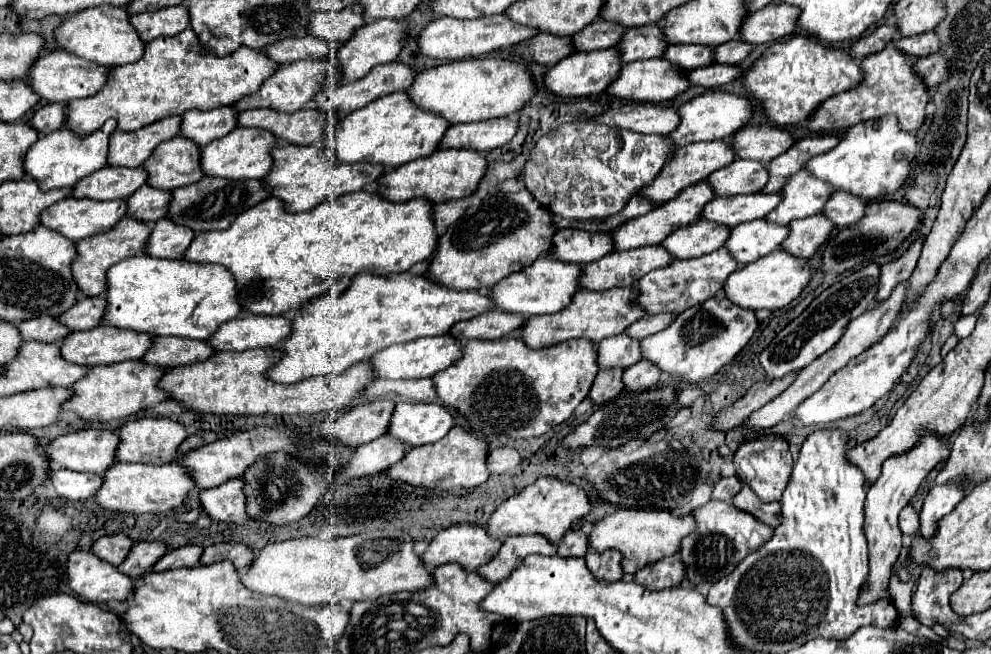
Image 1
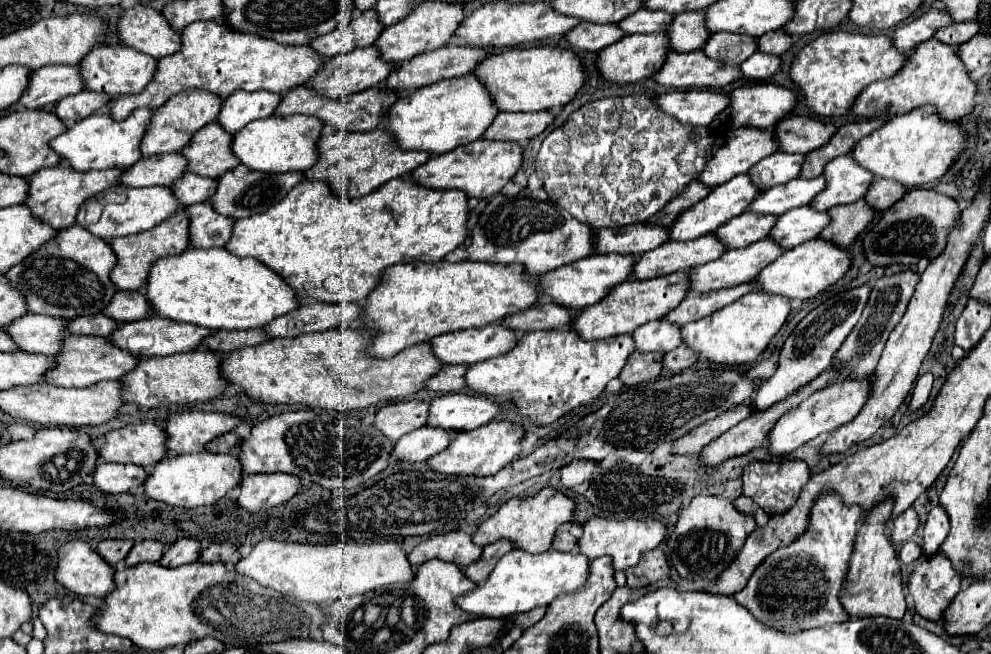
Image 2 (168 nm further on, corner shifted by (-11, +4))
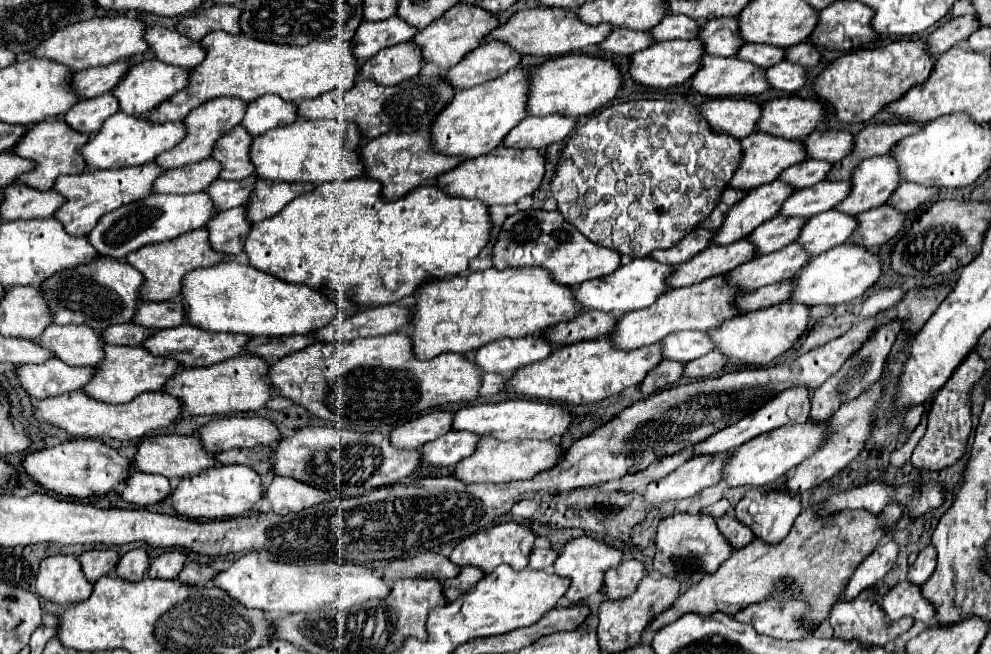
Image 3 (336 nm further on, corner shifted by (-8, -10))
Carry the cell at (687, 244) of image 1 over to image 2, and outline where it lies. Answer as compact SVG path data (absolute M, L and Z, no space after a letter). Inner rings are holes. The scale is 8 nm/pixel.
M746 212L720 226L716 230L716 236L726 244L726 248L744 248L748 244L768 238L776 220L778 216L774 214Z

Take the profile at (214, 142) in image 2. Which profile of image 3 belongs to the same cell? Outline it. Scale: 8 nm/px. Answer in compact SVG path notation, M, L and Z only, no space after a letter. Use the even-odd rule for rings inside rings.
M237 126L215 144L211 158L223 164L219 178L237 182L253 174L253 164L249 162L251 140L253 138L243 130L243 126Z

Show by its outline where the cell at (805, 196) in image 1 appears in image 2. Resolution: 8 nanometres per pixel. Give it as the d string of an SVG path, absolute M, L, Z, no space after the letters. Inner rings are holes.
M850 154L828 162L824 176L828 178L828 186L810 204L818 210L830 210L834 206L860 200L874 182L874 174L856 164Z

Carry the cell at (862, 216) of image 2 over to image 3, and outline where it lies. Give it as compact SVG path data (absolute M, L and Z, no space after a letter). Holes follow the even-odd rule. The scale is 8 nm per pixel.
M887 204L869 212L861 212L861 216L857 216L859 228L847 242L875 252L881 244L891 240L903 228L903 222L905 216Z

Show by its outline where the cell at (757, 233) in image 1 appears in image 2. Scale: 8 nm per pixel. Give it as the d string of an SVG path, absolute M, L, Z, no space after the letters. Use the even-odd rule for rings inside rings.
M800 206L796 210L788 210L788 214L782 214L772 228L772 238L780 242L786 250L814 240L820 236L820 232L830 224L828 212L818 212L810 206Z

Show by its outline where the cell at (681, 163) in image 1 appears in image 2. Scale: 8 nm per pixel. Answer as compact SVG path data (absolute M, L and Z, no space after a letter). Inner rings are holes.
M760 128L730 130L728 134L716 138L716 150L714 150L712 162L708 162L708 170L704 170L704 174L700 174L698 180L708 186L720 186L720 184L732 180L734 176L748 172L762 158L766 158L768 154L774 154L778 150L780 150L780 144L776 142L774 130L760 130Z

